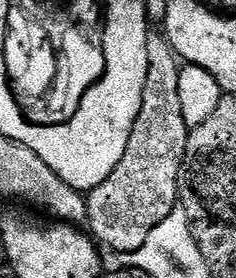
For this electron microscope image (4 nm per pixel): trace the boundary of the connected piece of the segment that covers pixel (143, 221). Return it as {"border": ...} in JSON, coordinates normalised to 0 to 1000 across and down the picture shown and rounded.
{"border":[[[631,126],[619,209],[627,234],[619,237],[619,309],[602,324],[602,381],[585,396],[568,468],[551,468],[551,511],[534,511],[534,554],[517,554],[517,583],[483,597],[466,640],[449,640],[449,655],[432,655],[364,705],[373,727],[364,806],[386,845],[445,896],[479,892],[513,914],[585,899],[602,871],[636,856],[653,813],[669,813],[669,799],[703,788],[750,745],[763,601],[788,554],[788,511],[805,471],[788,453],[788,424],[771,424],[771,363],[754,353],[754,266],[771,230],[691,126]]]}

